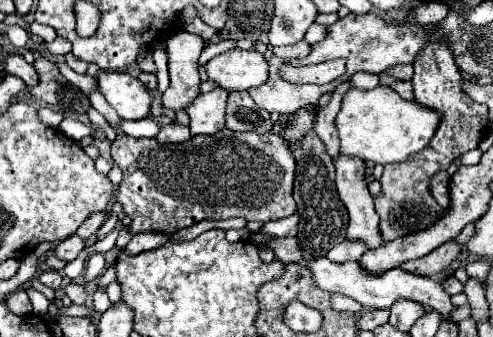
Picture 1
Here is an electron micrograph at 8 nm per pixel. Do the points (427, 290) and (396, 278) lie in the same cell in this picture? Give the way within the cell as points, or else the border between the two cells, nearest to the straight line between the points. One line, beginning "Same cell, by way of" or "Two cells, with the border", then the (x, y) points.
Same cell, by way of (411, 283)

